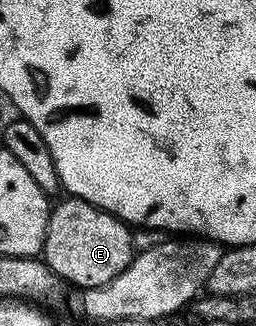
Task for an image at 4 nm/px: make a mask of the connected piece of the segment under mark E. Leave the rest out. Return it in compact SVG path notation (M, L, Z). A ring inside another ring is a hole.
M64 197L57 207L55 204L49 210L42 258L48 268L56 274L57 280L64 282L65 279L66 282L80 287L79 289L104 287L110 281L114 281L114 277L118 277L118 273L122 273L132 264L134 258L132 234L129 224L114 217L108 211L103 211L102 208L95 207L93 203L87 203L84 199Z

